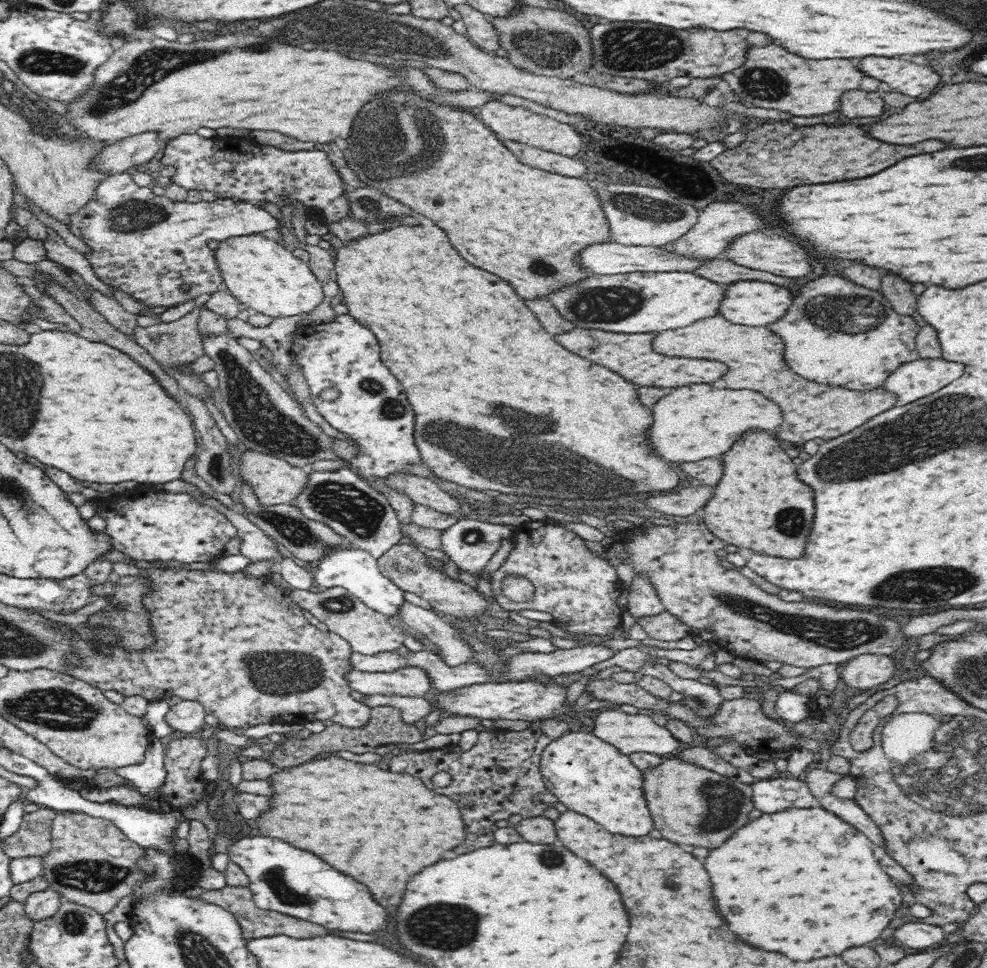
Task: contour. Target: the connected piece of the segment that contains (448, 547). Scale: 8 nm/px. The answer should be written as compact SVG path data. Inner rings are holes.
M460 519L452 526L440 530L440 550L458 568L478 572L498 550L500 540L504 536L510 536L510 527L478 519Z

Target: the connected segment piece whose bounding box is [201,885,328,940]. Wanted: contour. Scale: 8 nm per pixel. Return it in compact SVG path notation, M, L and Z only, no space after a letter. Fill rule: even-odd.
M227 885L223 889L217 891L201 891L201 896L205 900L210 900L214 904L218 903L223 906L228 912L231 912L241 927L241 936L246 940L252 938L262 938L265 936L276 936L276 934L287 934L294 938L304 938L310 934L326 934L328 930L322 925L308 922L294 916L288 916L276 911L258 908L254 902L252 891L248 886L230 886Z

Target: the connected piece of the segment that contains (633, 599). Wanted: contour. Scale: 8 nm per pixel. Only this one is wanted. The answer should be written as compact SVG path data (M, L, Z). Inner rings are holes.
M644 576L634 577L628 589L628 603L626 606L630 616L636 623L642 622L646 617L653 617L664 611L664 605L656 598L652 585Z

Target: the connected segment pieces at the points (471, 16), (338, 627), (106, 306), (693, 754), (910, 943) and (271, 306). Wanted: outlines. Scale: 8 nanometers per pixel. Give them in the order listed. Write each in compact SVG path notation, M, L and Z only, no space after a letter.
M450 4L460 14L461 20L466 25L465 37L482 50L496 50L500 43L496 39L494 27L488 21L488 16L466 4Z
M341 587L294 589L290 595L294 602L297 602L304 610L308 610L319 622L324 622L328 632L334 633L348 642L352 651L360 654L376 654L382 650L403 649L405 636L388 622L388 616L379 610L370 608L346 589Z
M92 290L92 308L96 309L116 330L134 338L137 327L137 314L128 312L114 297Z
M690 747L689 749L684 749L678 755L682 758L687 758L690 762L698 762L704 768L708 768L708 770L713 770L726 778L731 778L748 786L752 786L760 781L758 777L750 774L747 770L734 766L713 750L705 747Z
M911 922L896 930L898 940L914 952L925 952L927 948L932 948L944 940L944 929L939 926L932 926L924 922Z
M262 235L224 238L218 242L218 246L213 251L213 259L226 290L250 312L279 319L284 318L284 316L294 316L294 314L301 312L312 311L323 300L324 287L316 281L316 277L307 263L296 258L291 248Z

